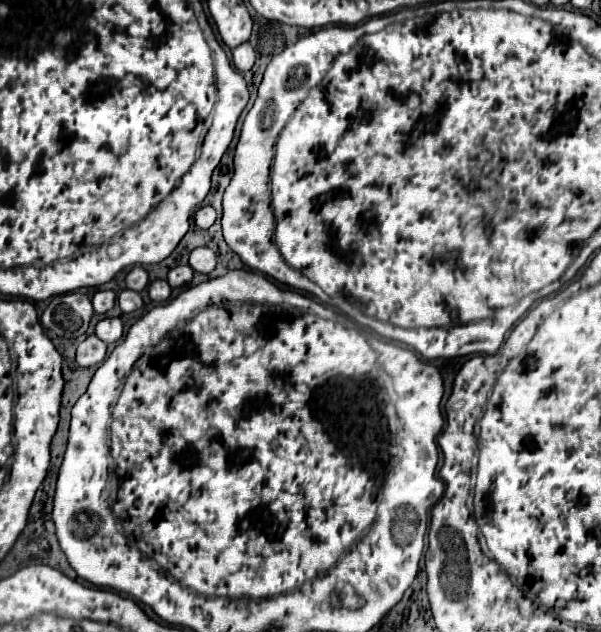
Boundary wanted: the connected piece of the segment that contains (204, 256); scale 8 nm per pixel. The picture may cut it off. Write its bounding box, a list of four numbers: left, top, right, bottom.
[190,248,216,274]

